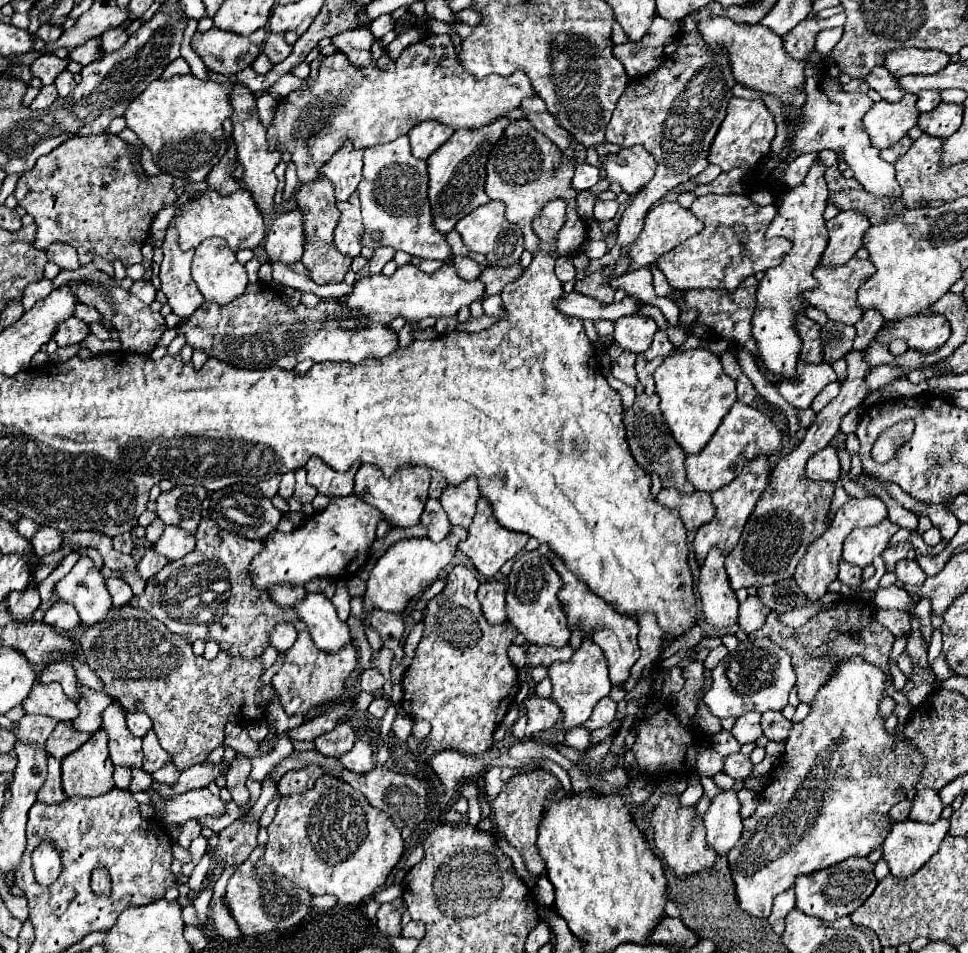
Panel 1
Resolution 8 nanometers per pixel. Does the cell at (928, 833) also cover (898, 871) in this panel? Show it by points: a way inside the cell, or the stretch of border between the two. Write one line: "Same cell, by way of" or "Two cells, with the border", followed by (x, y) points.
Same cell, by way of (911, 852)

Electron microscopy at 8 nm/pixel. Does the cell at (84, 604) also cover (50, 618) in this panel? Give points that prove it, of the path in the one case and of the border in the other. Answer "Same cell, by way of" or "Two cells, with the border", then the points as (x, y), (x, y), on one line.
Two cells, with the border (59, 601), (68, 602), (70, 605), (74, 606), (74, 609), (77, 611), (77, 614), (80, 618), (80, 624)

